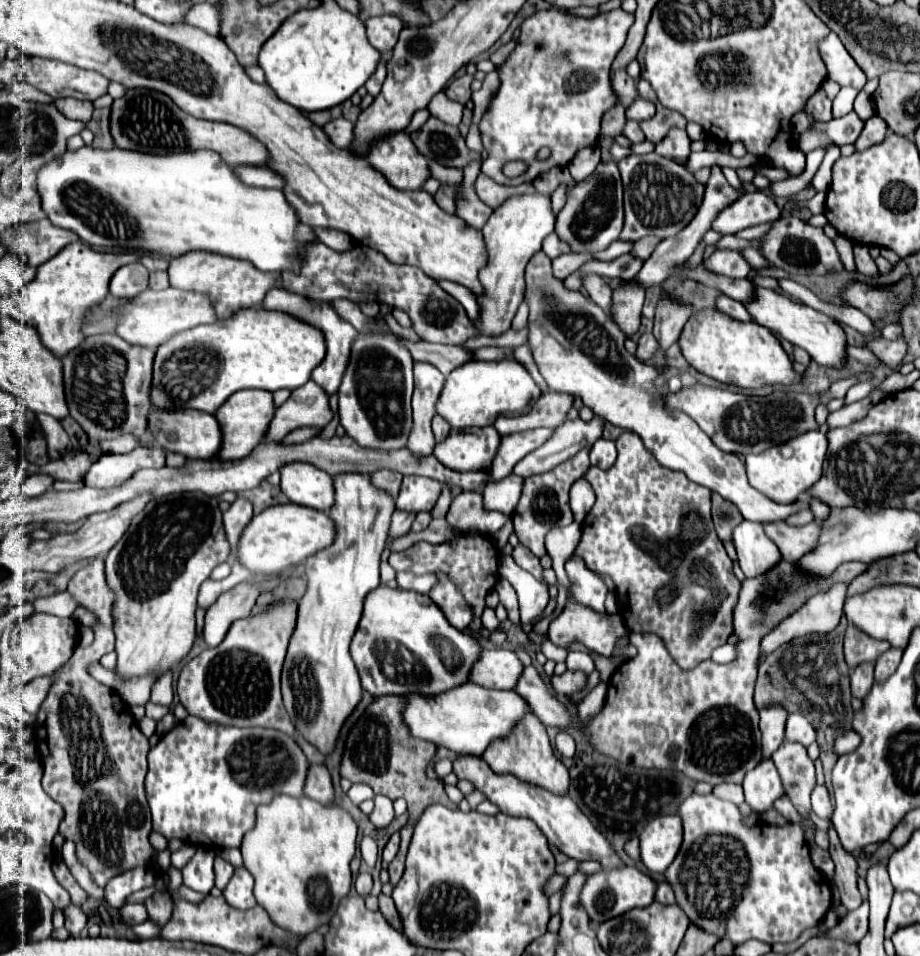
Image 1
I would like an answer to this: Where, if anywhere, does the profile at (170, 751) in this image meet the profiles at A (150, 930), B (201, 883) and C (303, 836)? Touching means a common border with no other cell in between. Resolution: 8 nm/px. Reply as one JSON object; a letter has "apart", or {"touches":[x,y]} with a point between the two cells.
{"A":"apart","B":{"touches":[207,847]},"C":{"touches":[264,804]}}

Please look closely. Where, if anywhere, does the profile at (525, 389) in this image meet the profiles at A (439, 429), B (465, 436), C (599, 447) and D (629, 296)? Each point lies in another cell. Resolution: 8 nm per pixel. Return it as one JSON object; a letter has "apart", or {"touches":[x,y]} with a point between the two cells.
{"A":{"touches":[445,419]},"B":{"touches":[472,427]},"C":"apart","D":"apart"}

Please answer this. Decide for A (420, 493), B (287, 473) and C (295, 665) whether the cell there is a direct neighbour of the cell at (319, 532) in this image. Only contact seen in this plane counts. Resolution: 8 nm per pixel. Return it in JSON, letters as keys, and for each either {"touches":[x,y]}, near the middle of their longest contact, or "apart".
{"A":"apart","B":{"touches":[309,506]},"C":{"touches":[329,545]}}

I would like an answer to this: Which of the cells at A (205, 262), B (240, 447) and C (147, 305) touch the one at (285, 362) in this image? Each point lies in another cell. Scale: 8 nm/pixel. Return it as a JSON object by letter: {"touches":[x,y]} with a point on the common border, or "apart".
{"A":{"touches":[238,310]},"B":{"touches":[239,391]},"C":{"touches":[186,329]}}

